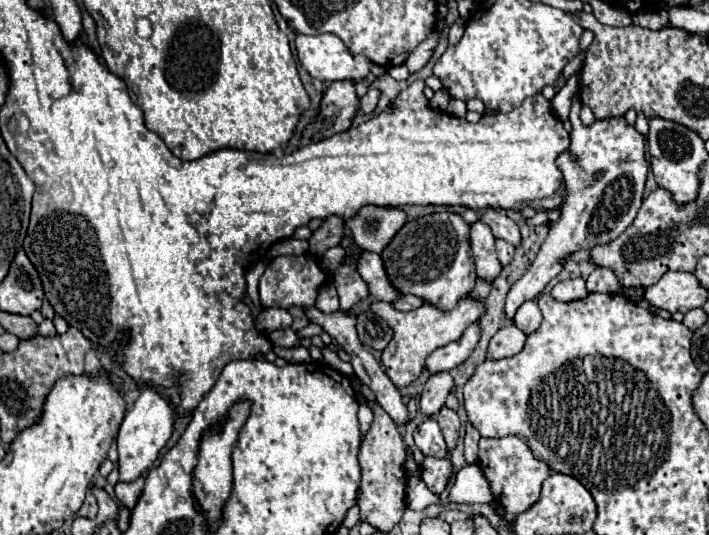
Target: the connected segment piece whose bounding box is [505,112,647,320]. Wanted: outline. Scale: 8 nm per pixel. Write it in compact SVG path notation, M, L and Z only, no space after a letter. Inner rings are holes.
M577 112L569 116L571 124L573 124L573 132L571 132L571 152L577 156L577 162L573 162L569 158L569 154L561 154L557 158L557 166L563 172L563 182L565 182L565 196L567 200L563 202L561 208L561 218L559 222L551 224L551 232L547 236L547 240L543 242L537 258L533 260L531 268L511 286L507 300L505 300L505 316L509 320L513 320L517 308L527 302L533 300L535 296L539 296L543 292L543 288L561 272L563 268L563 256L567 256L567 252L577 252L581 248L593 248L597 244L607 244L609 240L613 240L615 236L619 236L629 224L631 220L637 216L637 210L641 206L643 200L643 188L645 188L645 178L647 178L647 160L645 160L645 138L625 122L625 118L607 118L607 120L595 120L593 126L583 126ZM597 172L605 172L599 180L595 180Z

